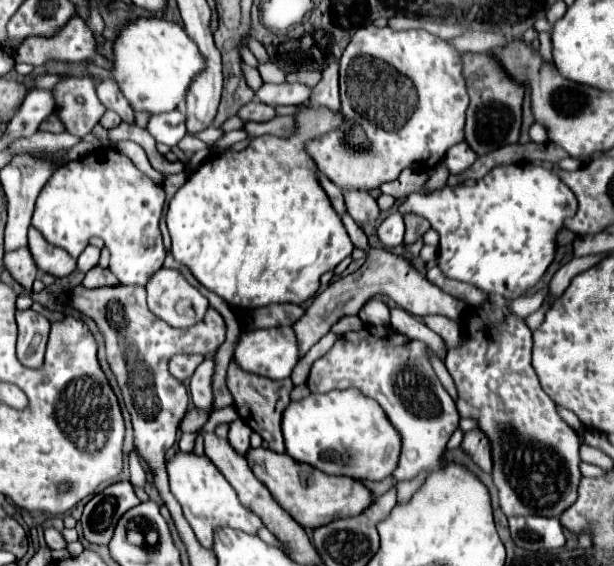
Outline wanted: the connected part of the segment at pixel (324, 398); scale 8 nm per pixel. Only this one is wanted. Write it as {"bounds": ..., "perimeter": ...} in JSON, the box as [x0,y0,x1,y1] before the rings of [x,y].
{"bounds":[282,389,400,481],"perimeter":[[[354,389],[308,395],[302,401],[292,401],[282,417],[282,435],[286,453],[292,459],[308,463],[328,475],[346,475],[360,481],[380,481],[392,475],[400,455],[400,437],[382,407]]]}

